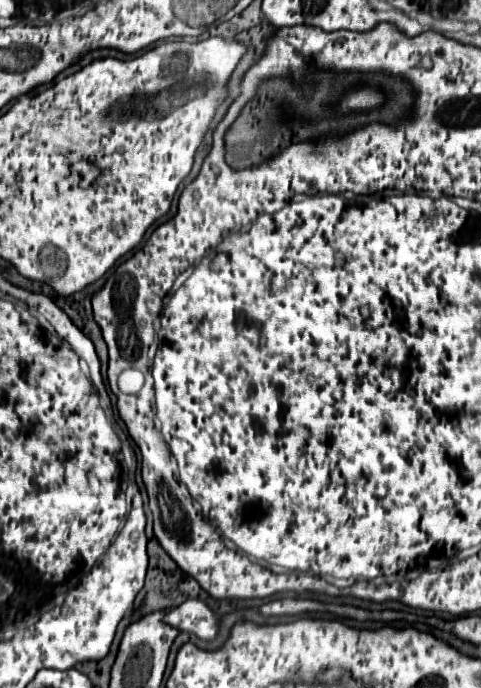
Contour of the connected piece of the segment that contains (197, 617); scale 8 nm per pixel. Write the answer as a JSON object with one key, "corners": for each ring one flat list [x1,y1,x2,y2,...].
{"corners":[[188,599,180,607,170,609,164,621,180,631,192,631,200,639,214,639,218,633,218,621,214,619,214,613,200,599]]}

